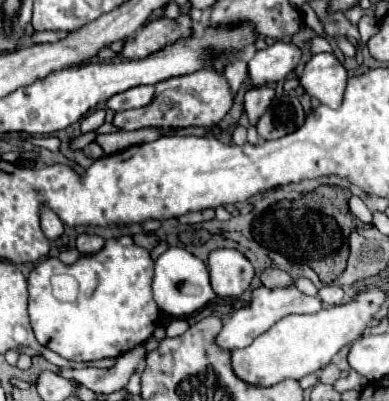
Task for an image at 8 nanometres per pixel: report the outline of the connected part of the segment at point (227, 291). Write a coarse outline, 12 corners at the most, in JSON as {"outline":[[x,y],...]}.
{"outline":[[230,248],[210,252],[212,290],[220,298],[240,296],[256,274]]}

